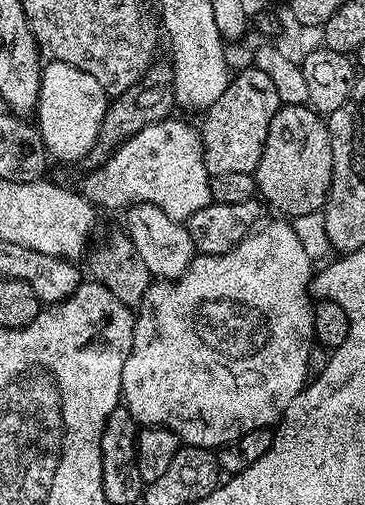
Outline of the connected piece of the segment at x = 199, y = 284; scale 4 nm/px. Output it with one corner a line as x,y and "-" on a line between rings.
276,217
273,223
265,222
257,226
252,234
242,240
232,251
221,255
197,254
196,258
177,279
171,281
156,281
144,294
140,302
138,314
135,316
134,341
130,353
126,357
126,365
122,365
122,396
123,406
127,407
137,424
144,427
164,427
180,438
181,444
190,447
207,447
219,449
232,443
238,437
250,433
254,429
271,428
283,415
284,410
294,401
299,391
303,391
309,382
308,358
314,346
314,306
313,296
310,294
314,266
300,235
291,227
289,220

